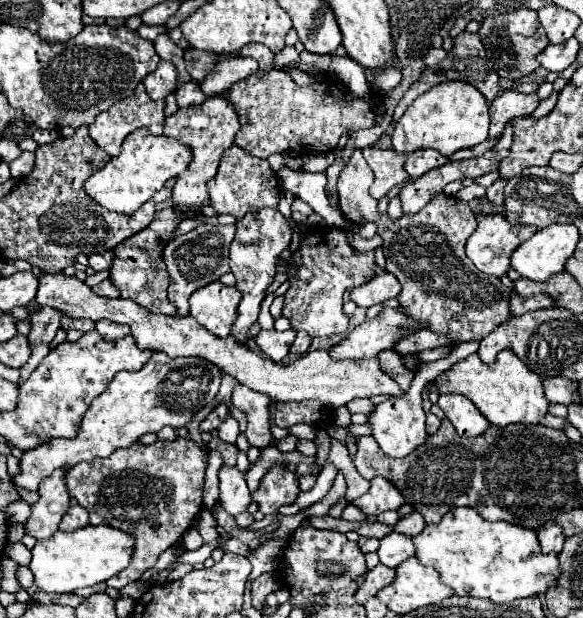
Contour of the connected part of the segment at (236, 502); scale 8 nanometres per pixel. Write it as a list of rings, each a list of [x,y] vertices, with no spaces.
[[[223,466],[219,472],[219,502],[221,508],[229,514],[229,516],[239,516],[241,512],[247,510],[247,506],[251,504],[251,492],[245,484],[243,474],[233,466]]]

